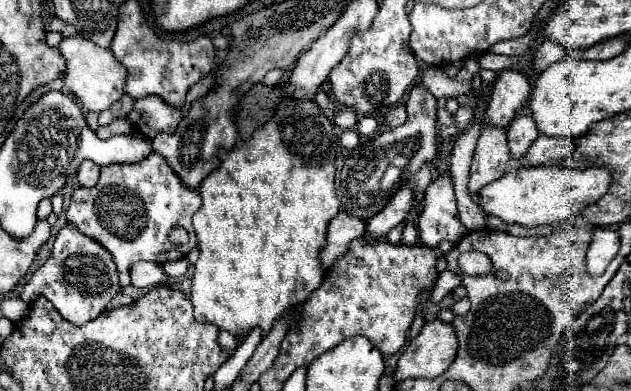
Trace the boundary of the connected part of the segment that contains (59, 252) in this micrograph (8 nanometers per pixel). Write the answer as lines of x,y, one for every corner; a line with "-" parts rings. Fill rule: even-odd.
67,223
55,237
55,245
51,257
31,275
29,283
25,283
21,299
33,301
39,295
47,297
55,309
63,315
63,319
71,321
73,325
83,325
95,319
99,313
105,311
105,305
121,291
117,269
113,257
107,249
103,249
97,241
81,235
73,223

